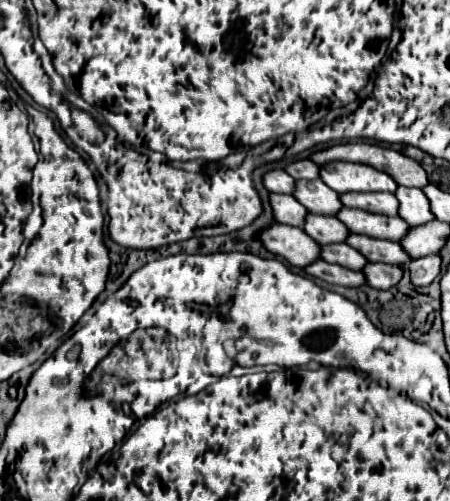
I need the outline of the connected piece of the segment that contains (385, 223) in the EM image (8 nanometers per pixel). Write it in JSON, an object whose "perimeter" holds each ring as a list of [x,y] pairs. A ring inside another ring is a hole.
{"perimeter":[[[342,207],[336,213],[336,219],[340,219],[354,233],[364,233],[364,235],[380,237],[380,239],[388,239],[388,241],[400,241],[400,237],[404,237],[404,231],[408,231],[408,223],[404,219],[376,215],[376,213],[368,213],[364,209]]]}

